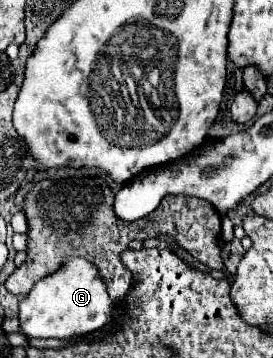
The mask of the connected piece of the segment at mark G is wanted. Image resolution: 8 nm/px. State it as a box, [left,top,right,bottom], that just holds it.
[20,258,112,340]

